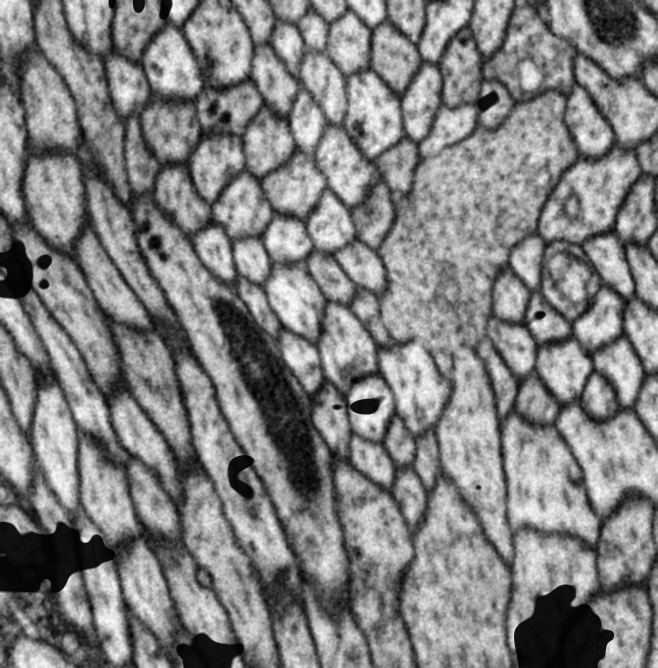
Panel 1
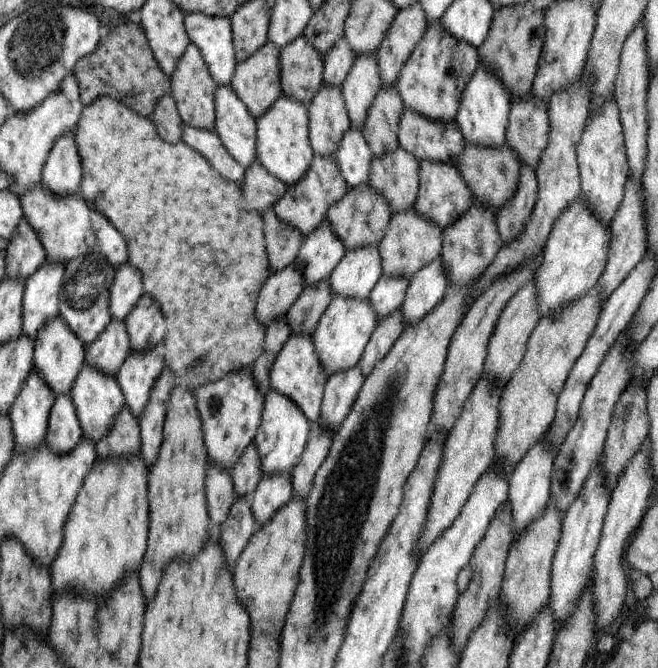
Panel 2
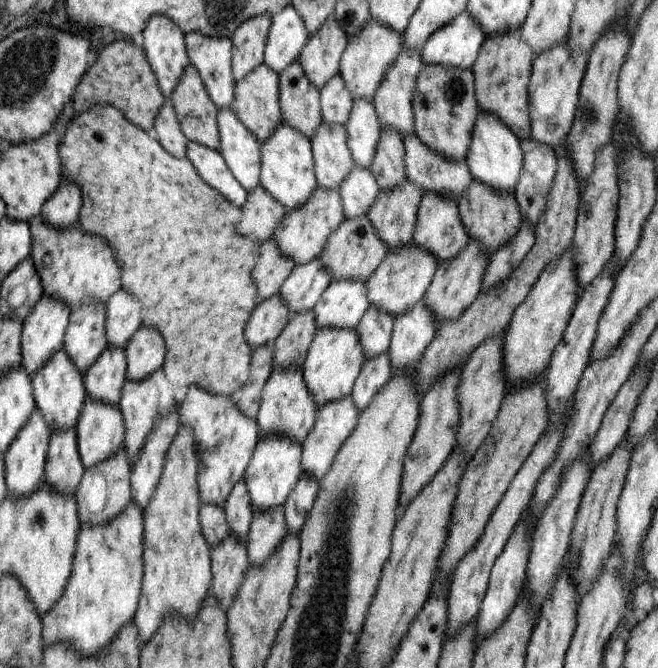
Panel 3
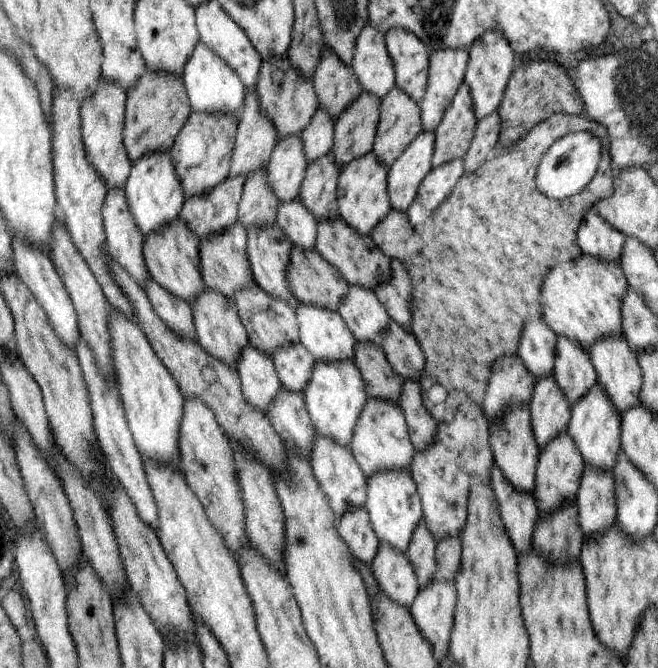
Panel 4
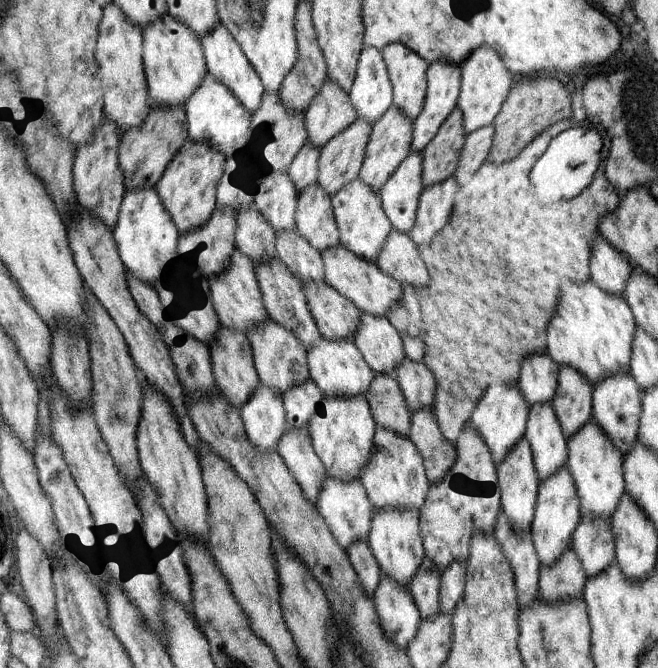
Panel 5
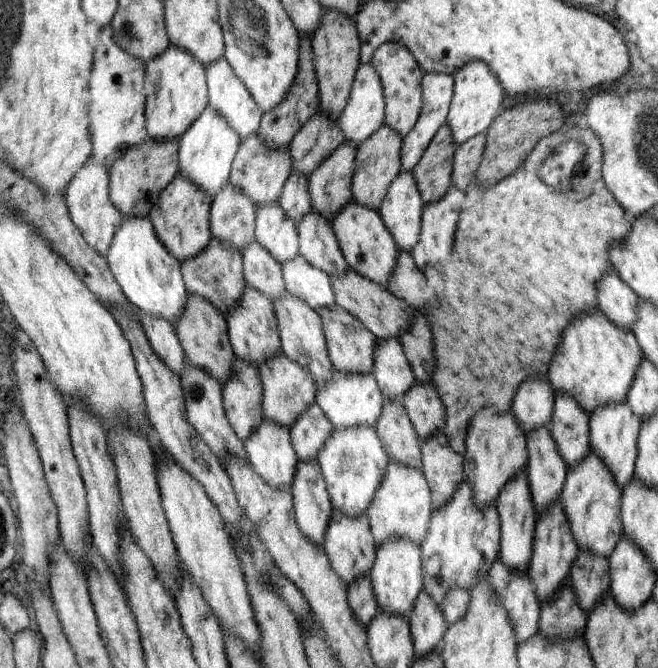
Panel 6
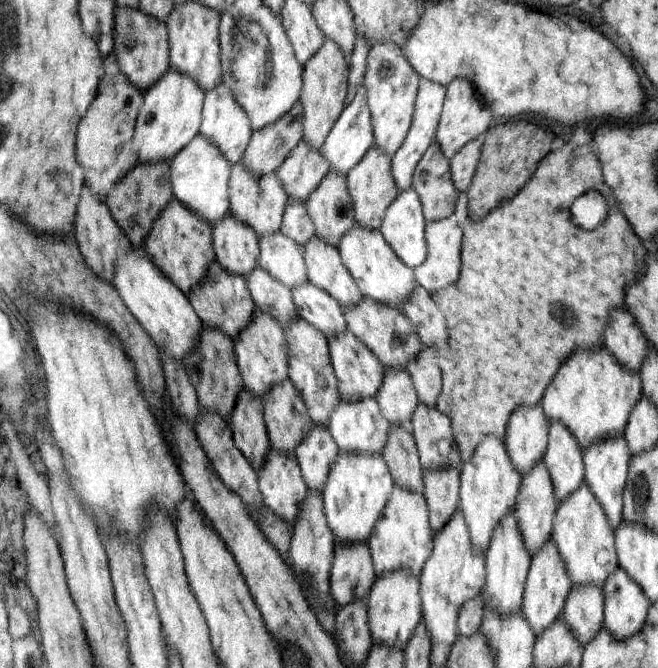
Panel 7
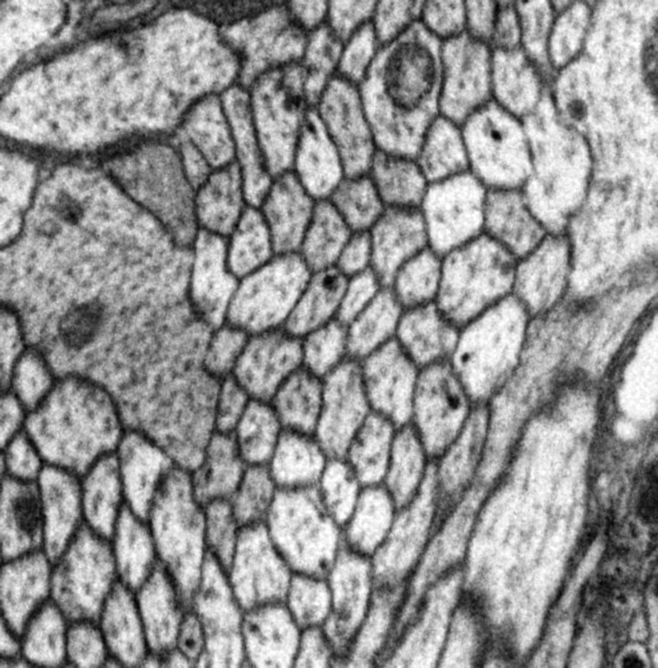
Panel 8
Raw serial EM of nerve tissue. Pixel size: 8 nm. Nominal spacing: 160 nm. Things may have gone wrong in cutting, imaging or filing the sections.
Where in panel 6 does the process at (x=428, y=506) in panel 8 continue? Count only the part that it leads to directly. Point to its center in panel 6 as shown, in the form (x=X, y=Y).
(x=203, y=393)

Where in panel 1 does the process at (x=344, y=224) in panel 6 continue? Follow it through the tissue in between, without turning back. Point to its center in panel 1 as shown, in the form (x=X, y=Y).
(x=374, y=118)

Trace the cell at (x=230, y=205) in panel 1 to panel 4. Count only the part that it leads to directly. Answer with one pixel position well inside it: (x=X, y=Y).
(x=271, y=323)

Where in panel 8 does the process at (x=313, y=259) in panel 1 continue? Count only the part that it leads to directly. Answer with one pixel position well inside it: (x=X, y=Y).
(x=252, y=499)

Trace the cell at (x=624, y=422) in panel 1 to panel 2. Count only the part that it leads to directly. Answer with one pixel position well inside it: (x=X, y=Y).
(x=29, y=498)

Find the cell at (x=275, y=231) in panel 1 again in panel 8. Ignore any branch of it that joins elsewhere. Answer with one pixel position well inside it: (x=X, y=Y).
(x=295, y=461)

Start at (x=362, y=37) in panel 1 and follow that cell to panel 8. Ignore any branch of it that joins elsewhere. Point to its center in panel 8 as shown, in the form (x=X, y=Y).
(x=323, y=239)

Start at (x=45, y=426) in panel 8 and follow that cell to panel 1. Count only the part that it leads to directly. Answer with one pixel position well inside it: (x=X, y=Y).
(x=602, y=185)

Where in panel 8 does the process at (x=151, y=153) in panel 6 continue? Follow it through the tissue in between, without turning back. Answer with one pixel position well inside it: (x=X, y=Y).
(x=509, y=224)

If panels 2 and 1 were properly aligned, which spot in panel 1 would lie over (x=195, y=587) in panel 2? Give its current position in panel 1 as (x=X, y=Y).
(x=462, y=587)

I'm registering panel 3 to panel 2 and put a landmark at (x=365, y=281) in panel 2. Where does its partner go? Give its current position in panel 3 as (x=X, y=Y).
(x=365, y=281)

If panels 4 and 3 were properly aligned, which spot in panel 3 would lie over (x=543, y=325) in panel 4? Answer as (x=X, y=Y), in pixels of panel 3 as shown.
(x=114, y=325)

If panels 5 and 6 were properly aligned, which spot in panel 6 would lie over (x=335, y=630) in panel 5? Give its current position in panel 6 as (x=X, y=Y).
(x=335, y=630)

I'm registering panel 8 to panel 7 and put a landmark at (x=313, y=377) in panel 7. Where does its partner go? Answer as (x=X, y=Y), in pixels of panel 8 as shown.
(x=344, y=377)

